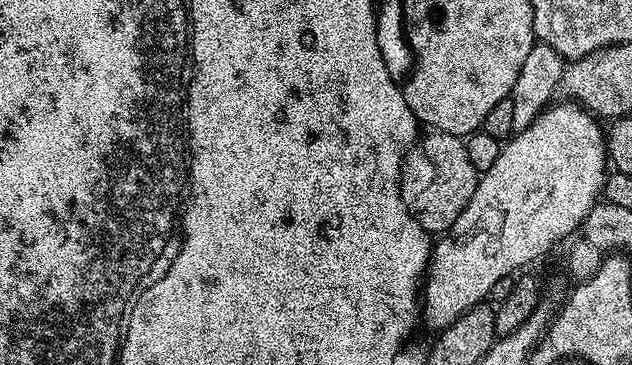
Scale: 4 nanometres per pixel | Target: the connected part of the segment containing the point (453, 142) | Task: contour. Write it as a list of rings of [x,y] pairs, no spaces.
[[[432,130],[428,135],[431,136],[424,141],[423,151],[431,162],[432,175],[427,188],[416,197],[415,207],[413,203],[413,214],[418,226],[424,227],[429,233],[442,233],[451,228],[461,209],[469,205],[469,197],[473,197],[479,184],[480,172],[473,169],[460,136],[437,130]]]

